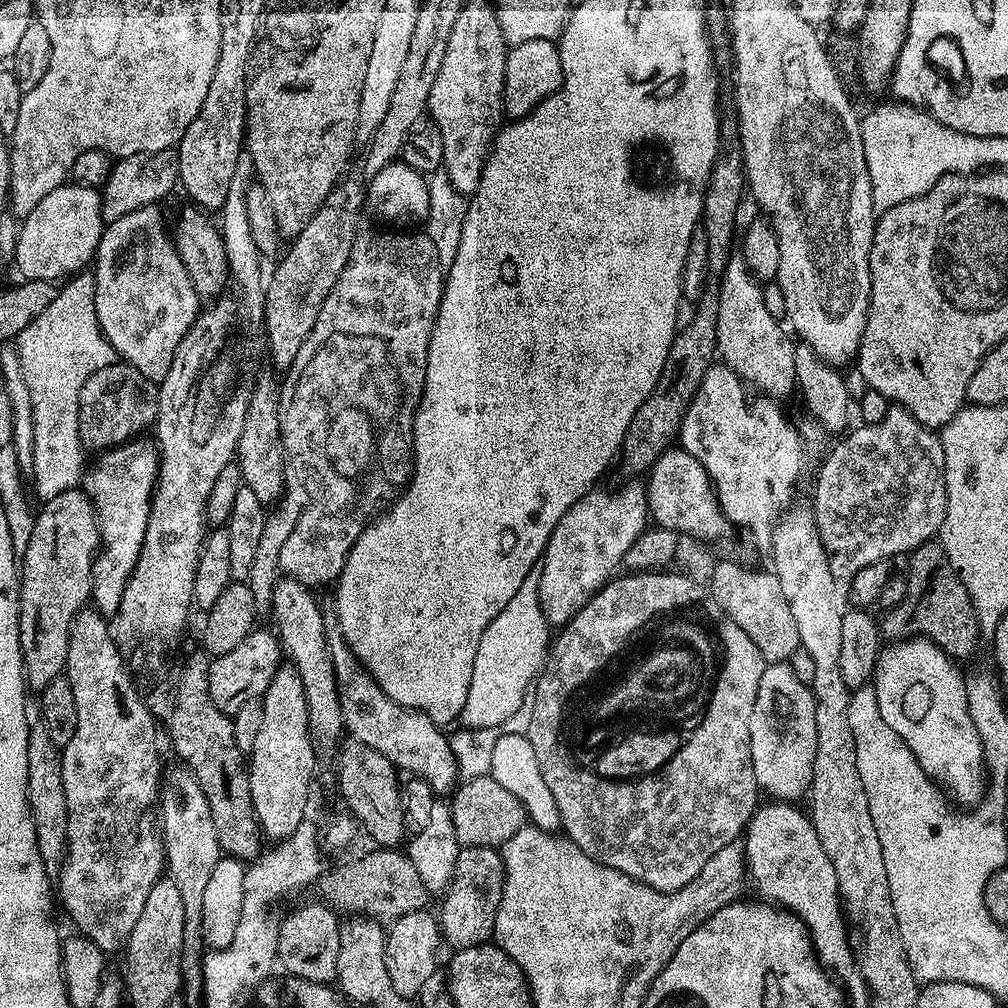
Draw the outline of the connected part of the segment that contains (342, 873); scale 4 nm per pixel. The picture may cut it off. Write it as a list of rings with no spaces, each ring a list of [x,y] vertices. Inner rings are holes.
[[[377,847],[372,851],[376,852],[368,852],[365,856],[360,856],[357,860],[342,865],[337,872],[325,871],[318,881],[318,889],[320,888],[319,899],[337,913],[352,912],[348,914],[355,914],[357,917],[370,920],[379,920],[384,924],[391,924],[402,917],[403,914],[423,911],[428,906],[427,902],[430,899],[430,893],[424,886],[407,853],[397,849],[381,847]]]

